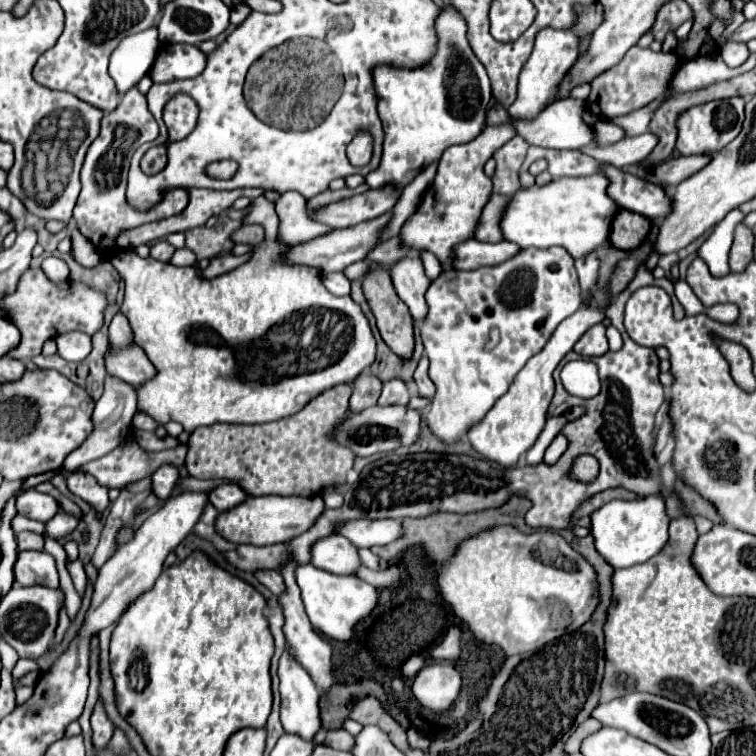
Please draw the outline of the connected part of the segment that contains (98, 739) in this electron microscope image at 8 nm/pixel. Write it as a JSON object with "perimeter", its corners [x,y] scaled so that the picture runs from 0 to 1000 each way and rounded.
{"perimeter":[[[132,927],[124,935],[124,943],[119,948],[119,959],[122,959],[122,985],[124,985],[124,993],[132,993],[132,988],[140,988],[140,983],[146,980],[148,967],[151,967],[151,959],[140,948],[138,935],[135,935]]]}

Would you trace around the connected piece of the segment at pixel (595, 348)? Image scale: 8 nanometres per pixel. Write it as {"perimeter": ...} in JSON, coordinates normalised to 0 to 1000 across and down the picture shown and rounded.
{"perimeter":[[[788,427],[786,433],[780,433],[759,456],[759,464],[772,470],[772,472],[783,472],[783,470],[799,470],[804,464],[804,454],[802,454],[802,443],[799,443],[802,433],[799,427]]]}

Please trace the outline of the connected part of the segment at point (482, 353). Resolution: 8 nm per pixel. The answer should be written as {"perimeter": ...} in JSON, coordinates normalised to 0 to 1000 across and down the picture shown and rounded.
{"perimeter":[[[698,327],[659,351],[632,353],[624,358],[585,358],[566,380],[563,401],[566,417],[556,427],[556,446],[561,467],[569,475],[566,499],[577,512],[563,557],[571,573],[577,573],[585,583],[601,586],[611,581],[619,565],[632,560],[656,528],[672,517],[683,493],[704,470],[709,470],[709,464],[714,464],[714,459],[720,459],[733,433],[767,406],[770,393],[759,343],[746,327]]]}

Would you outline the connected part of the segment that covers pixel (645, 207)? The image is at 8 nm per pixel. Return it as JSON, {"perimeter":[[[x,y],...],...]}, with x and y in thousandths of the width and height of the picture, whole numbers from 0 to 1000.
{"perimeter":[[[796,218],[796,231],[804,234],[804,261],[815,266],[817,274],[836,282],[847,282],[857,290],[878,287],[886,279],[886,263],[873,245],[857,242],[841,231],[833,231],[812,218]]]}

